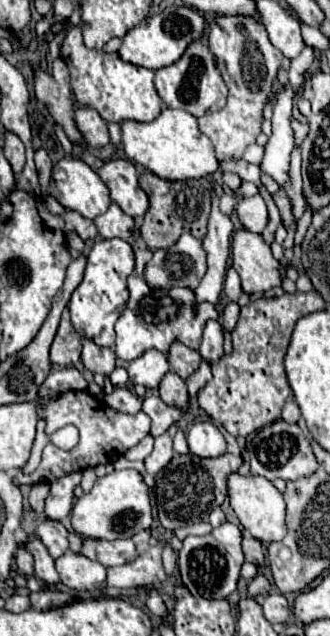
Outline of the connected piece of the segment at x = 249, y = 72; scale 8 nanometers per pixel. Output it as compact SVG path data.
M217 17L209 31L209 49L217 59L225 85L229 87L229 97L223 109L211 111L197 119L201 133L205 133L217 153L217 159L239 159L243 157L249 143L257 141L263 123L263 105L267 93L271 91L273 73L277 69L289 69L289 59L275 49L267 37L267 29L255 19L245 17Z

